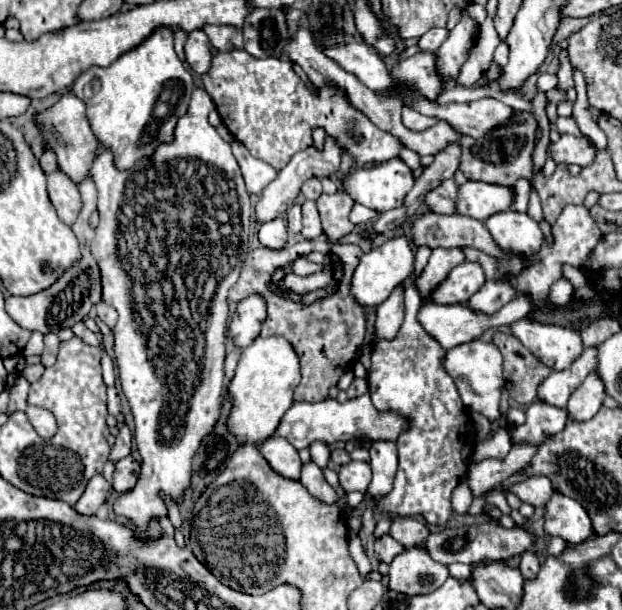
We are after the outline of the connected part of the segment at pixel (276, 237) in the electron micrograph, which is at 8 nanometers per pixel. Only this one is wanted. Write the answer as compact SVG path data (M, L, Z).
M282 217L262 223L258 231L258 241L268 247L268 249L282 249L288 241L288 231L286 231L286 221Z

